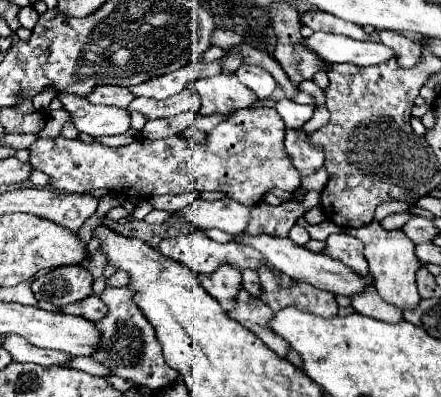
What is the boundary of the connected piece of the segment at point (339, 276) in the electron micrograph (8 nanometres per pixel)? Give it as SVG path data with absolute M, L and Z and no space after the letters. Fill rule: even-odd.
M239 233L239 235L233 235L233 243L239 243L239 245L247 245L247 247L253 247L257 249L265 261L275 267L277 271L281 271L283 275L295 279L295 281L303 281L303 283L309 283L317 289L325 289L325 291L331 291L335 295L355 295L355 293L361 293L365 289L367 283L371 283L371 275L367 277L359 277L355 271L351 271L347 265L343 265L341 261L337 259L331 259L331 257L325 257L323 253L311 253L309 249L301 247L301 245L295 245L289 237L267 237L267 235L249 235L249 233Z

